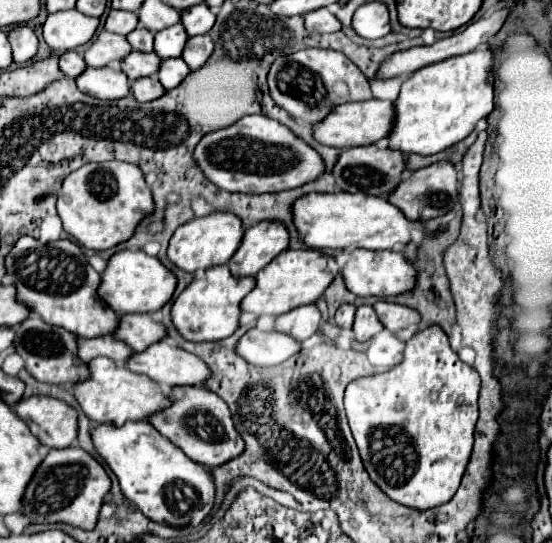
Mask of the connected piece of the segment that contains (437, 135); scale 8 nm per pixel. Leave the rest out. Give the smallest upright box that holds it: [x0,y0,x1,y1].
[387,46,493,156]

